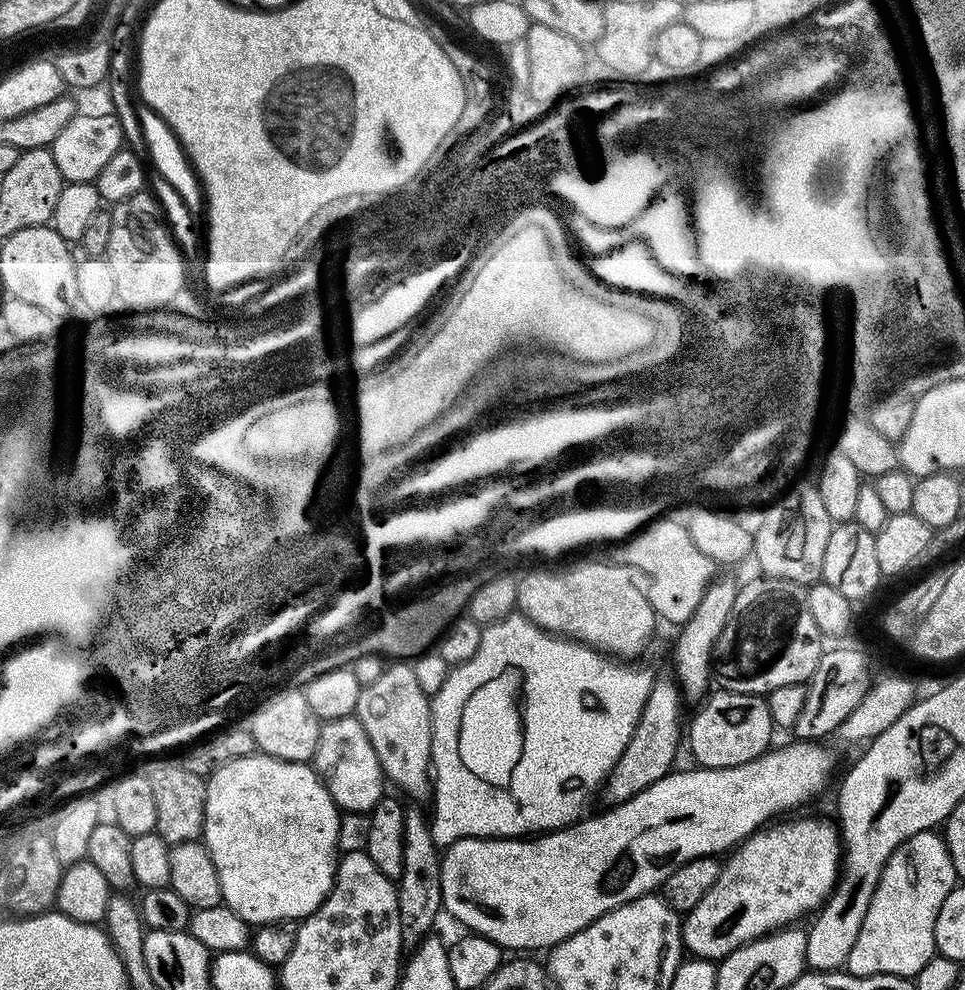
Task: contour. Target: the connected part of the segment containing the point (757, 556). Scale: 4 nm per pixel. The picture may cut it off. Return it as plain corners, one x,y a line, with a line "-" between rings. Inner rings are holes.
819,487
796,488
786,493
761,514
760,525
754,528
754,560
760,563
759,571
795,584
817,583
824,575
826,542
830,542
833,527
834,521
826,514
826,502
822,502

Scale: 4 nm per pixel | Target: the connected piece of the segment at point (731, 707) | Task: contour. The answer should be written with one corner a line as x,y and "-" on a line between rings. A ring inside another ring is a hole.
716,690
699,705
699,708
700,713
697,714
696,721
689,728
687,725
686,728
686,744
692,747
692,756
697,760
695,763
699,767
733,768
734,766
742,766
746,762
758,759
769,751
770,745
773,743
771,740
774,725
770,718
768,701
765,697

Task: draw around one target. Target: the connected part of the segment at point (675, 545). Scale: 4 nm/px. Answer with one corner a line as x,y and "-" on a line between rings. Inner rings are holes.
664,520
661,524
649,523
637,535
637,540
632,540
624,548
624,556
629,565
641,577
648,579
646,591
648,601
657,617
683,622
692,617
693,609
700,604
706,590
715,579
715,565
702,554
696,544
691,540
689,532
684,530
679,522
672,524

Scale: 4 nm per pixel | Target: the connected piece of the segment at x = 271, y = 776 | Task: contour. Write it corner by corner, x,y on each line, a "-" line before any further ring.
241,754
219,765
207,781
202,842
218,866
224,903
252,926
299,922
312,916
336,883
336,865
341,855
340,816
328,787
307,763
295,764
263,754

